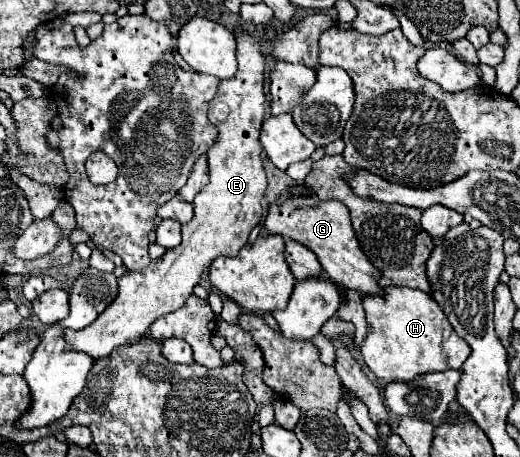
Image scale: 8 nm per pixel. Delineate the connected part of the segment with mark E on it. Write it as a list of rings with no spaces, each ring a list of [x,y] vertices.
[[[241,25],[235,27],[235,37],[237,37],[239,69],[237,69],[235,77],[219,83],[219,89],[209,103],[209,121],[217,127],[219,137],[215,141],[215,147],[211,147],[207,151],[209,185],[203,187],[203,191],[199,191],[199,195],[195,197],[195,217],[191,219],[191,223],[181,227],[183,241],[177,247],[167,249],[163,253],[163,257],[159,257],[155,263],[151,263],[151,267],[147,267],[147,271],[141,271],[141,273],[127,271],[119,279],[119,291],[117,291],[115,301],[89,327],[79,329],[79,331],[73,331],[73,329],[63,331],[63,339],[73,351],[81,351],[81,353],[91,355],[91,359],[99,359],[99,357],[107,357],[113,349],[117,349],[121,345],[137,343],[155,319],[167,315],[169,311],[183,307],[187,297],[193,293],[193,287],[201,281],[203,269],[209,267],[215,257],[235,257],[237,251],[241,251],[241,247],[247,243],[251,229],[255,225],[259,225],[259,221],[263,217],[261,199],[263,199],[265,187],[267,187],[267,177],[265,177],[263,157],[261,157],[263,147],[259,143],[259,133],[261,133],[261,125],[265,119],[263,83],[265,83],[265,61],[267,61],[267,57],[263,53],[261,41],[257,37],[249,35]]]

